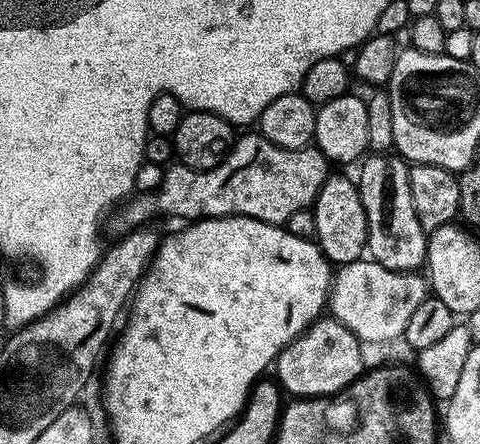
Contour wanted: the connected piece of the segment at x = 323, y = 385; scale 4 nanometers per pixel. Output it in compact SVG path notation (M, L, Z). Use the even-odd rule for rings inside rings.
M323 315L310 324L288 347L278 353L276 380L291 398L329 398L341 394L354 380L361 378L363 342L335 317Z

